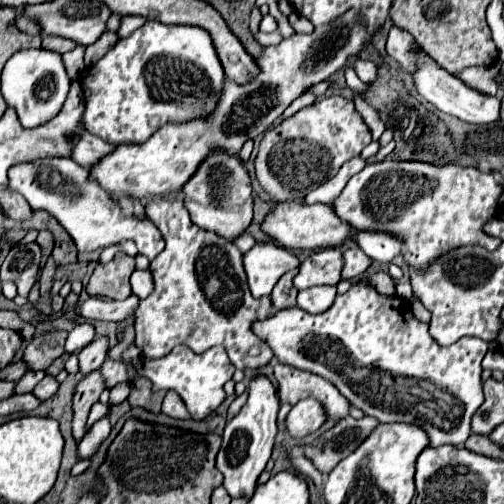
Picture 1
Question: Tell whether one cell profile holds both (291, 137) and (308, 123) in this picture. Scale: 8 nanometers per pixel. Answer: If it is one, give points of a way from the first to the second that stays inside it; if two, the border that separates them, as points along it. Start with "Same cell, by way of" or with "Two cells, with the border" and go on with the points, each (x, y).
Same cell, by way of (300, 134)

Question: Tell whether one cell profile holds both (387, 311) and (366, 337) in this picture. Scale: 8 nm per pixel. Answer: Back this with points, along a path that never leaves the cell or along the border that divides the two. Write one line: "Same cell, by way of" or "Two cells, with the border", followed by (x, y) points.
Same cell, by way of (383, 323)

